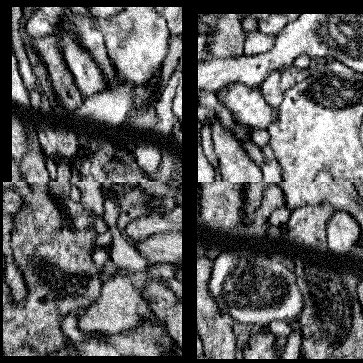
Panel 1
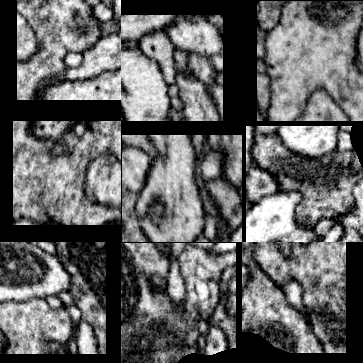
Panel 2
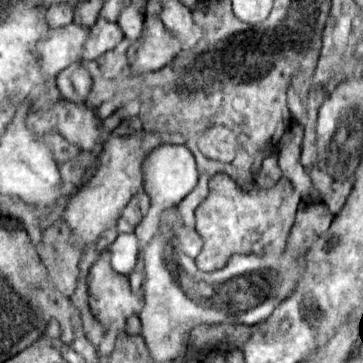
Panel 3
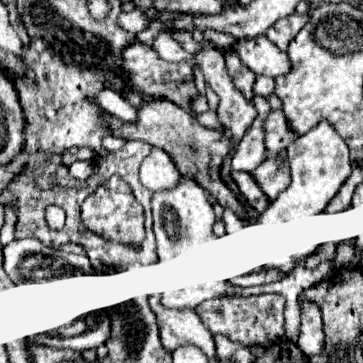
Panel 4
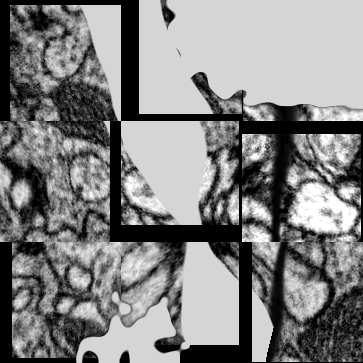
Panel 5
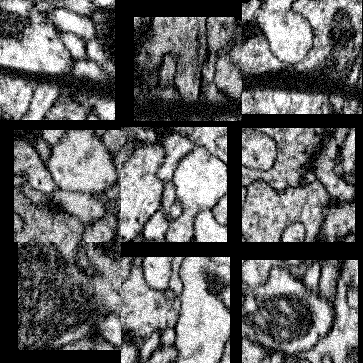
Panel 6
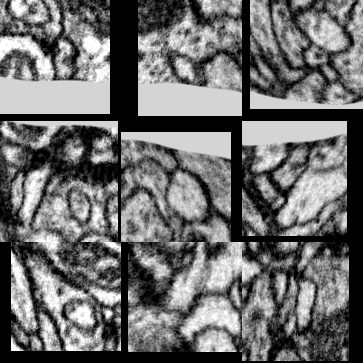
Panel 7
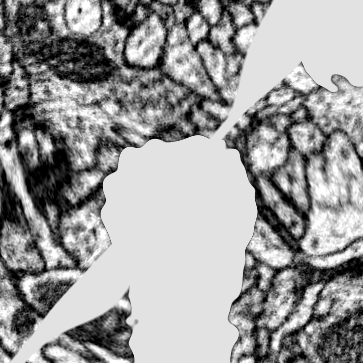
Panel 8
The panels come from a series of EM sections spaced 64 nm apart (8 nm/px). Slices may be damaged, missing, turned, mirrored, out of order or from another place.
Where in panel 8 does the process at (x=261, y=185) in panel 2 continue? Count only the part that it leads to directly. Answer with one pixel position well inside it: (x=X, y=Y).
(x=292, y=187)

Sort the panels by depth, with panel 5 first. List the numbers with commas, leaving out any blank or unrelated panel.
5, 6, 3, 8, 7, 4, 1, 2

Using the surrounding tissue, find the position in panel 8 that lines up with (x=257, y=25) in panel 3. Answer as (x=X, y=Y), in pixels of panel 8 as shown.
(x=76, y=37)

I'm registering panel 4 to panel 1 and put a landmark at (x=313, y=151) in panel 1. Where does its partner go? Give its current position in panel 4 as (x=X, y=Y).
(x=313, y=97)

